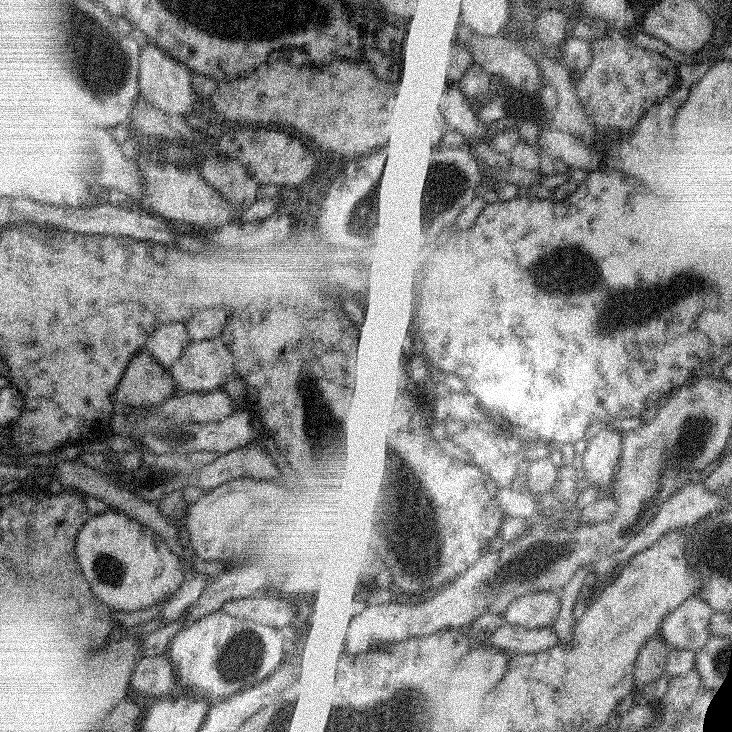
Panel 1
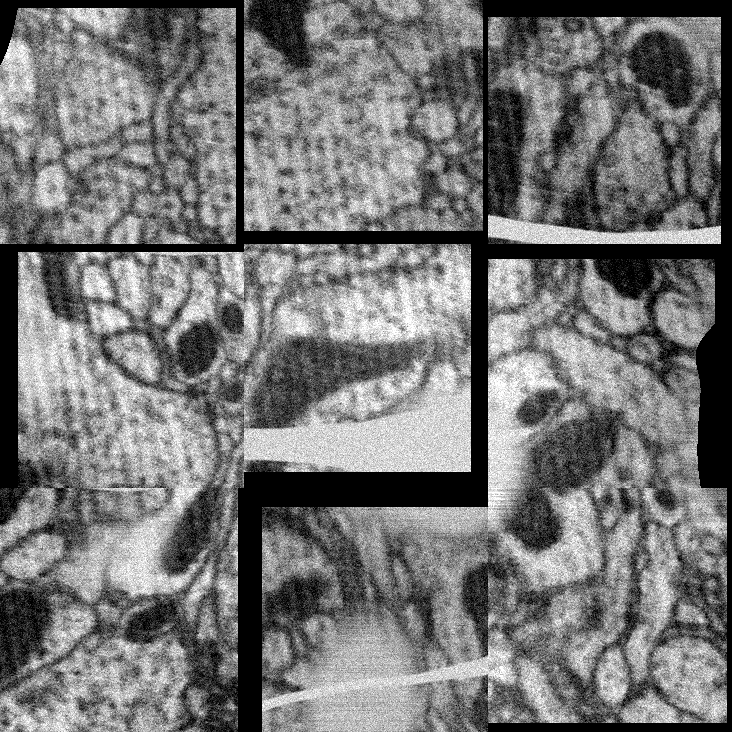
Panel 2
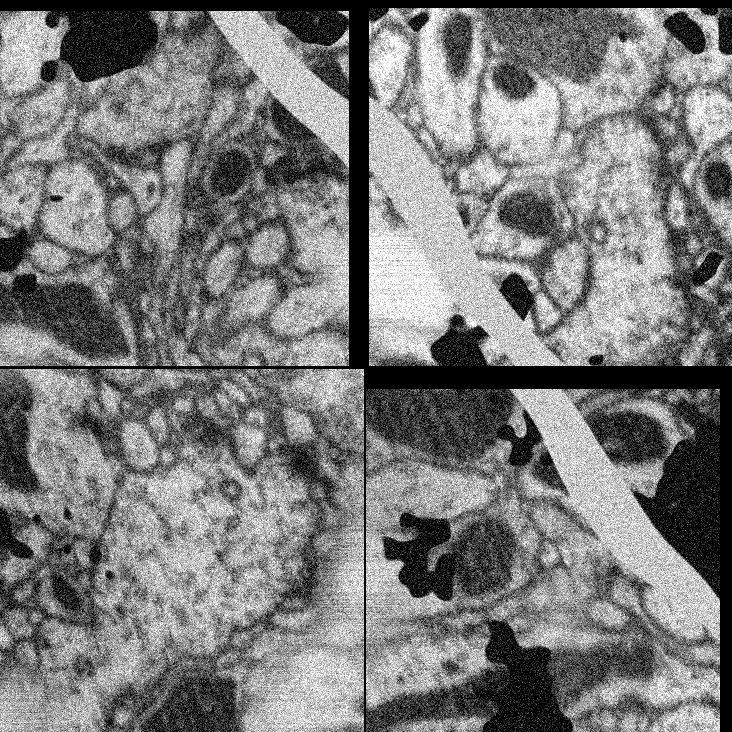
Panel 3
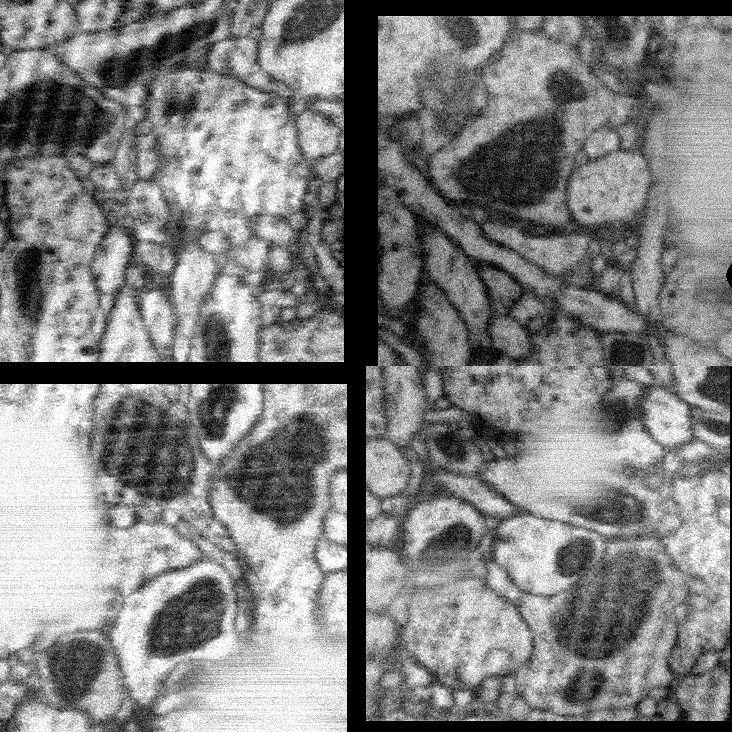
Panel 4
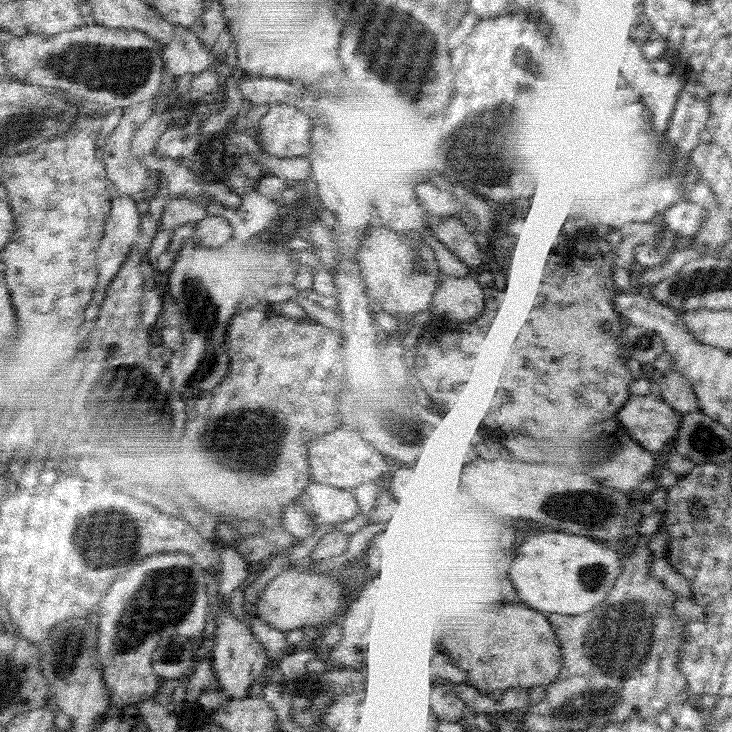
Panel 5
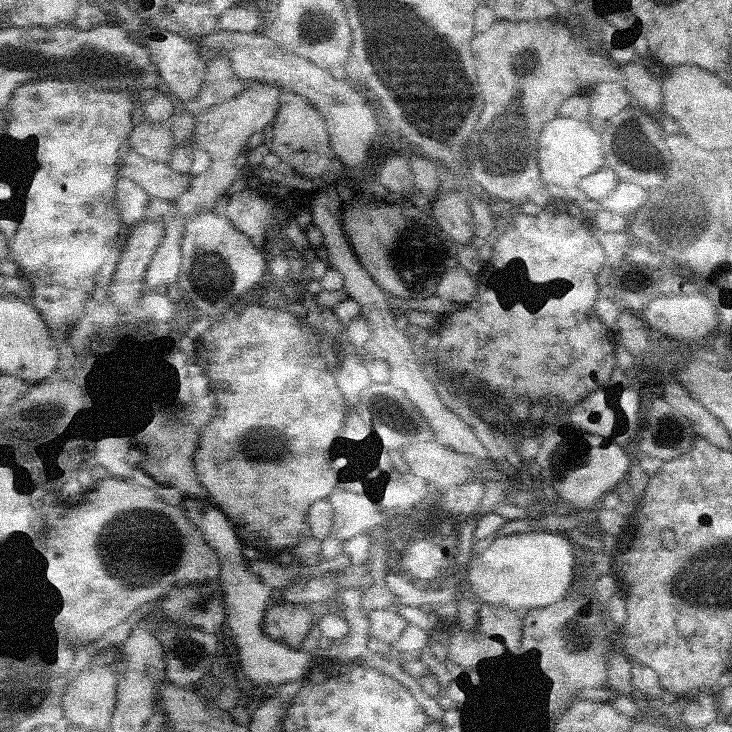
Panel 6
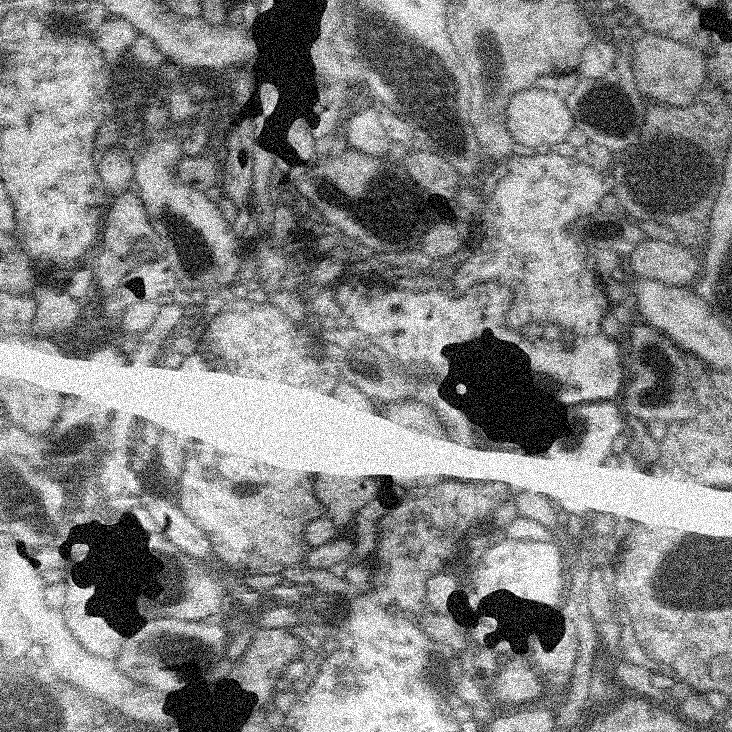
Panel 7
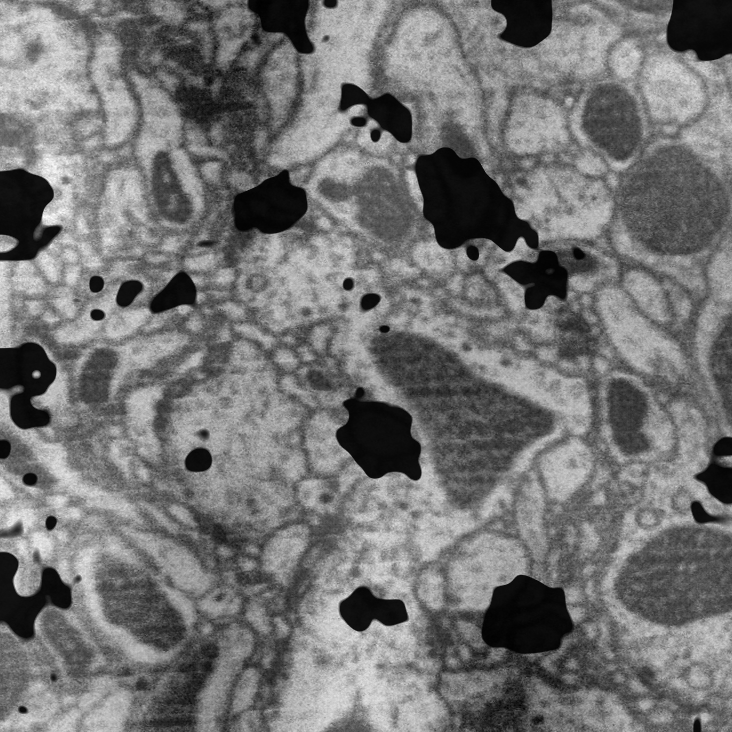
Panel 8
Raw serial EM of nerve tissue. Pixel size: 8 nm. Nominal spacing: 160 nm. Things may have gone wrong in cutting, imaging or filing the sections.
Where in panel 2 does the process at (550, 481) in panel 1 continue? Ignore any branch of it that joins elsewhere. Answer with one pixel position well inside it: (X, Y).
(455, 184)

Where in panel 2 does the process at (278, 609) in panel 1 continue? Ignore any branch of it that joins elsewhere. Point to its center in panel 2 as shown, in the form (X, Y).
(513, 332)

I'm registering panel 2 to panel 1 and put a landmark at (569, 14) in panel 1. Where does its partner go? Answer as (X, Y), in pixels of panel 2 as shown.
(8, 155)

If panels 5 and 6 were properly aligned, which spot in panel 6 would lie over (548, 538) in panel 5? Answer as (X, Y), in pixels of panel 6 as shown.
(530, 533)

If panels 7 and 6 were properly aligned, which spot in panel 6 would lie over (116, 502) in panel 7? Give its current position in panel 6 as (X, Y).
(114, 460)

